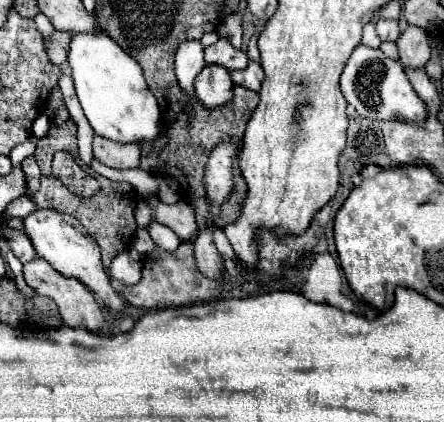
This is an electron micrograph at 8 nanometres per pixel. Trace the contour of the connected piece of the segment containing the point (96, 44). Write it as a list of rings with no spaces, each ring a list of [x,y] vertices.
[[[97,30],[95,34],[73,36],[69,48],[69,66],[81,108],[95,134],[121,144],[143,144],[159,138],[161,112],[143,78],[141,66],[103,30]]]

